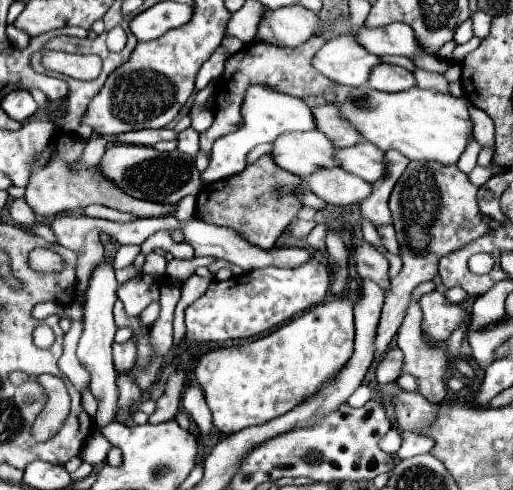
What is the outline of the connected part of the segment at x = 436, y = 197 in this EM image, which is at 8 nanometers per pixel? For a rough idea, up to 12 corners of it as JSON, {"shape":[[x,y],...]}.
{"shape":[[411,162],[389,206],[403,270],[375,358],[439,258],[491,232],[457,166]]}

